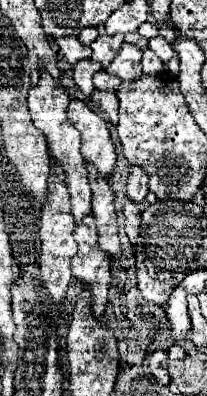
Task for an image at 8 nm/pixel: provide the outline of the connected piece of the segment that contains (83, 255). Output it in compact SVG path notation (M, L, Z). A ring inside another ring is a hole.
M92 215L76 223L74 239L78 241L78 253L71 259L72 275L88 285L96 299L92 300L92 308L96 308L100 317L109 303L110 257L98 247L98 233Z

